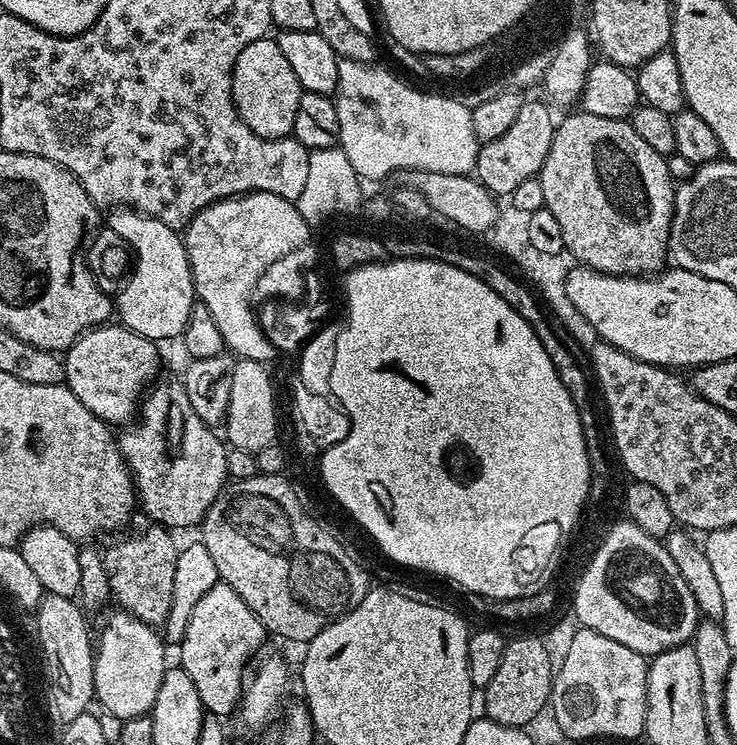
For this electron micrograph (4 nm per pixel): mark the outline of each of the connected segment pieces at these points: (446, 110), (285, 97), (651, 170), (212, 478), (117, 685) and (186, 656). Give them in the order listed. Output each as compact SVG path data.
M338 59L338 82L334 93L340 131L338 147L345 152L357 175L365 181L380 180L391 172L403 173L405 170L469 175L476 167L481 144L474 138L472 110L465 101L435 96L432 92L419 92L406 81L399 80L394 73L376 67L375 63Z
M275 39L250 42L250 46L238 54L238 62L234 62L232 71L232 97L236 113L250 130L254 130L254 134L271 140L291 137L301 91L298 78L294 78L294 69L290 62L286 62L282 50L278 50Z
M576 111L568 114L573 116L557 123L556 133L550 142L550 154L546 154L546 162L538 177L544 207L558 218L567 255L572 255L576 259L573 261L583 267L604 272L607 276L651 276L659 273L670 256L668 235L676 197L674 179L668 173L669 161L650 150L647 142L642 142L628 120L598 118L598 114Z
M179 379L160 383L153 383L147 389L146 395L138 404L138 419L121 431L125 431L124 433L119 433L120 452L128 463L128 469L132 471L132 482L136 485L139 507L144 507L145 514L152 519L149 521L169 530L195 529L229 479L226 470L228 448L225 441L219 435L216 437L212 433L215 431L204 424L198 414L194 414L194 406L190 406L190 398L186 398L186 390Z
M116 610L108 620L108 625L98 634L98 643L94 648L96 661L94 662L94 686L96 687L95 699L112 716L117 716L117 721L123 722L130 718L147 716L151 713L154 702L158 698L158 690L162 686L162 678L166 661L164 661L165 641L161 633L151 624L143 624L131 616L129 612Z
M216 584L214 590L209 590L200 599L194 614L190 614L190 626L186 626L186 634L180 639L178 664L194 681L205 713L225 718L237 711L244 694L246 673L254 657L261 651L259 648L263 646L264 639L266 633L262 622L258 622L250 606L238 598L238 593L229 584Z

